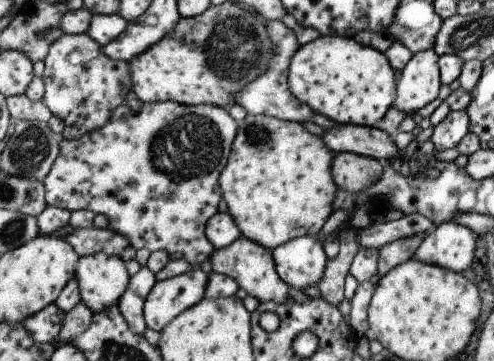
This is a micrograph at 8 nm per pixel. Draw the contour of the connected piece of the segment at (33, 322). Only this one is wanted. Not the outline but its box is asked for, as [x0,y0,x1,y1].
[22,302,64,343]

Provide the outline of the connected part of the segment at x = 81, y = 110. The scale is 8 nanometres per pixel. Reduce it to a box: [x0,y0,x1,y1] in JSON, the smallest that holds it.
[40,33,132,140]

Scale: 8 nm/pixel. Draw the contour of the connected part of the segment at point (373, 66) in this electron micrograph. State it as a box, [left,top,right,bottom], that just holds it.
[286,35,395,126]

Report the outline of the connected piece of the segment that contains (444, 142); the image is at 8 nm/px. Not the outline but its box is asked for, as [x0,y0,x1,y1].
[429,111,468,151]

